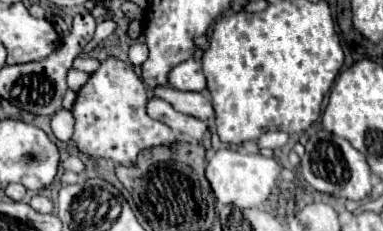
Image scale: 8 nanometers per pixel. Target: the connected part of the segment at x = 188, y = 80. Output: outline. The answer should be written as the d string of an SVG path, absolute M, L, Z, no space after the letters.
M188 59L170 71L170 85L180 91L204 91L206 77L198 61Z

